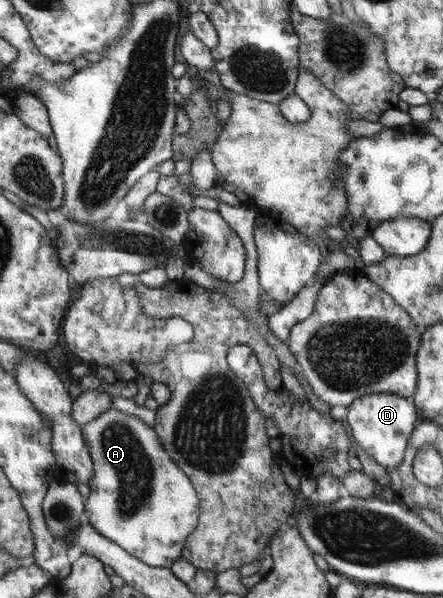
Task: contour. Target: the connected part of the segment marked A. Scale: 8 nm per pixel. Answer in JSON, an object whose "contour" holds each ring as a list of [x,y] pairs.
{"contour":[[[111,408],[83,428],[94,461],[94,476],[89,482],[89,496],[85,498],[84,520],[145,564],[170,568],[182,557],[186,540],[201,518],[201,502],[194,484],[163,448],[158,433],[137,417]]]}

